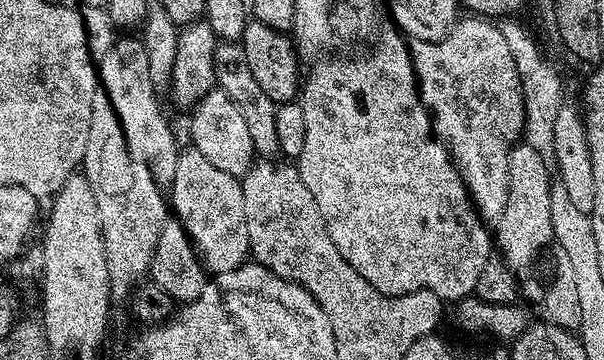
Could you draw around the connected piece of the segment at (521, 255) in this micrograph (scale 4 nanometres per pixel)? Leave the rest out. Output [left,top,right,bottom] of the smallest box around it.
[495,141,553,304]

